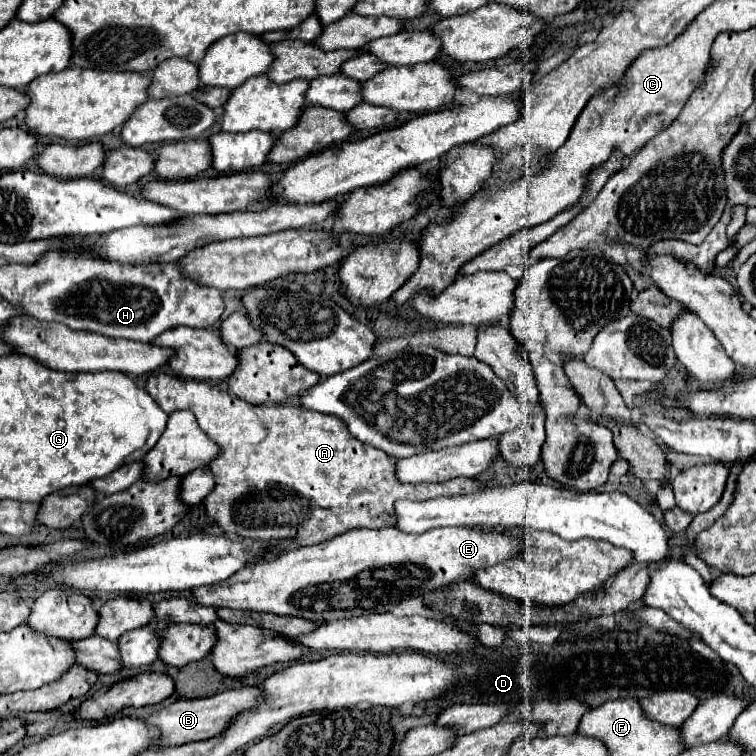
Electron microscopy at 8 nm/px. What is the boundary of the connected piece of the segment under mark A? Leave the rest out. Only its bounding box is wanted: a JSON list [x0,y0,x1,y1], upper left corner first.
[144,373,480,545]

